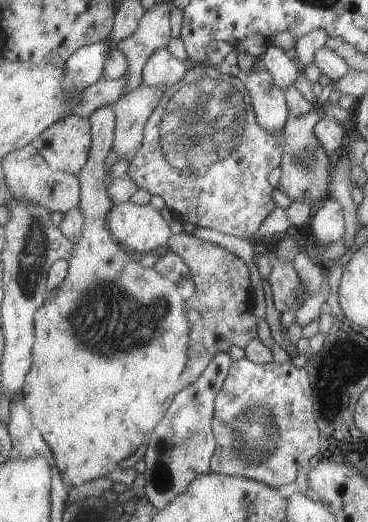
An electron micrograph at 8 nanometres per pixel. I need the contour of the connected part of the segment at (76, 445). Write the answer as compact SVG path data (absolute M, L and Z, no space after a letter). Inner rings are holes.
M111 105L103 106L90 117L90 120L92 122L92 150L88 164L78 175L82 185L82 198L79 208L85 220L83 237L77 244L74 244L75 248L73 248L73 254L71 254L71 259L69 260L70 268L67 279L62 284L59 284L57 288L49 290L46 304L43 304L43 307L35 314L34 328L36 340L32 350L32 367L23 385L24 401L26 402L26 407L31 411L33 424L42 432L44 439L53 449L57 472L61 473L61 477L70 488L81 486L84 482L89 482L90 480L109 477L113 471L119 468L119 463L122 460L129 458L137 452L138 448L150 442L151 435L158 428L158 424L166 417L174 398L178 392L182 391L181 388L186 386L183 376L186 372L186 367L189 365L187 350L189 350L192 341L191 320L187 316L186 308L188 300L181 296L180 286L177 288L177 283L167 278L167 276L163 276L157 268L143 266L133 252L117 243L111 236L108 216L114 203L111 201L108 193L109 186L105 184L105 178L107 178L107 172L109 172L107 159L113 150L116 138L115 110ZM135 300L139 304L147 304L147 306L153 306L153 308L117 306L117 304L135 304Z

